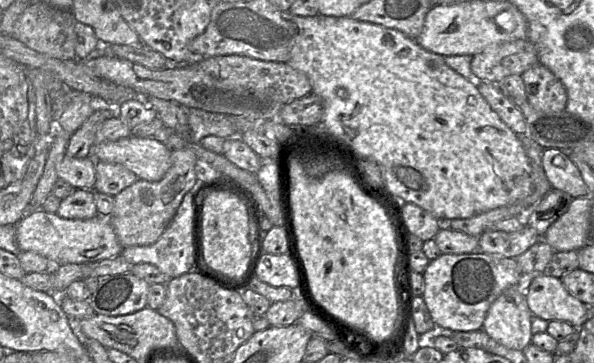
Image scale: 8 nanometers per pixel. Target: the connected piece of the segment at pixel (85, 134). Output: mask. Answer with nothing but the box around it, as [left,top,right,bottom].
[66,109,113,159]

